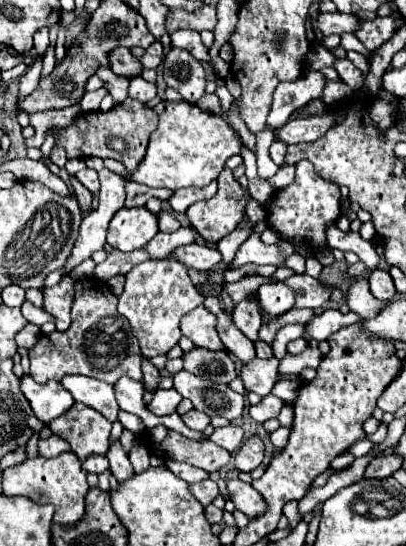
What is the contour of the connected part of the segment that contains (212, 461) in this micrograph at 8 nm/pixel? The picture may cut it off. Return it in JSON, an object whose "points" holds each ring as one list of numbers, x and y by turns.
{"points":[[143,431,139,435,139,443,145,445,151,451,151,455,189,463,189,465,205,469,207,473,219,471,231,459,229,451,225,451,223,447,217,447,209,439,203,442,191,441,185,435,175,433,175,431,167,431,167,437,161,443,155,443,153,437,147,431]]}

